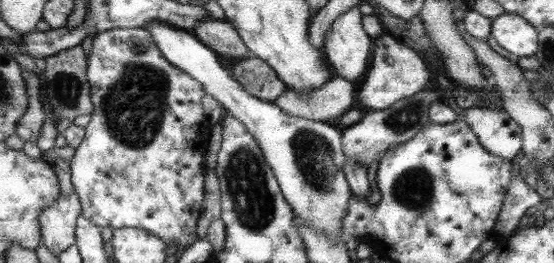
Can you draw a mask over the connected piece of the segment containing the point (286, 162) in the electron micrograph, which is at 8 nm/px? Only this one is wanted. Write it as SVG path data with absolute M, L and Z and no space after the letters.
M159 20L148 22L143 28L150 32L164 57L173 66L186 71L199 82L204 90L213 96L225 112L233 114L239 122L245 123L249 134L259 144L273 174L276 175L285 202L292 212L314 230L322 234L341 235L343 218L349 208L351 190L345 174L345 156L341 152L341 132L326 122L315 122L313 119L298 118L285 114L277 104L261 101L255 95L240 86L232 77L231 71L225 70L217 53L205 46L191 32Z

